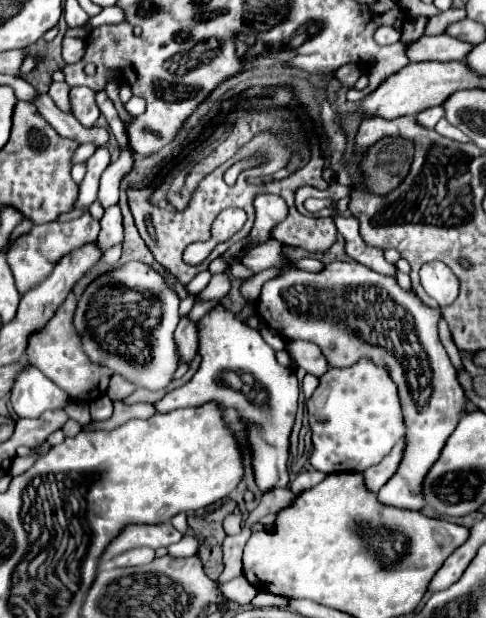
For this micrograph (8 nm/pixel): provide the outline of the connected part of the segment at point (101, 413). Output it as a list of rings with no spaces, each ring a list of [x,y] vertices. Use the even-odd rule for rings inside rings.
[[[108,395],[98,397],[92,405],[90,405],[90,413],[94,421],[106,421],[112,417],[112,401]]]

